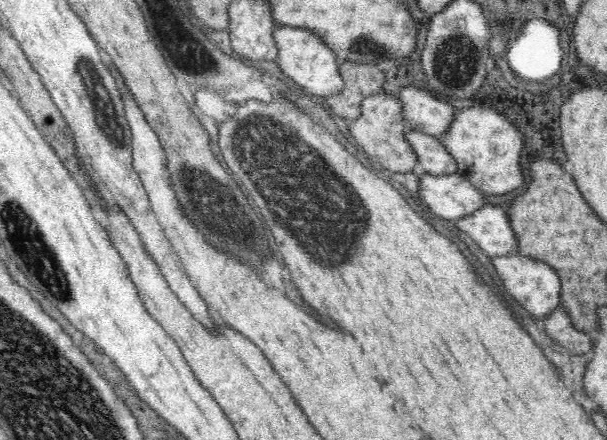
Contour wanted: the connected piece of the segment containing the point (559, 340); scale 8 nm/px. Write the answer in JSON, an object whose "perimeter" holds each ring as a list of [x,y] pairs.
{"perimeter":[[[563,305],[544,318],[546,332],[552,337],[555,345],[569,348],[573,355],[586,355],[587,349],[591,350],[591,339],[588,339],[587,332],[575,326],[571,314]]]}

